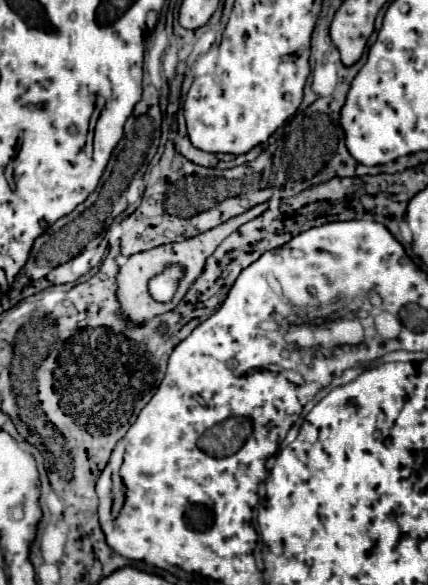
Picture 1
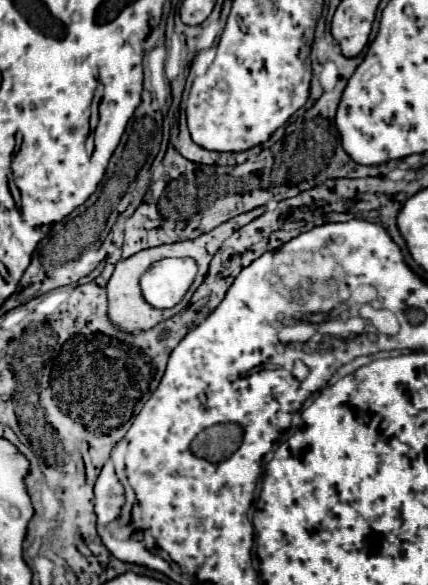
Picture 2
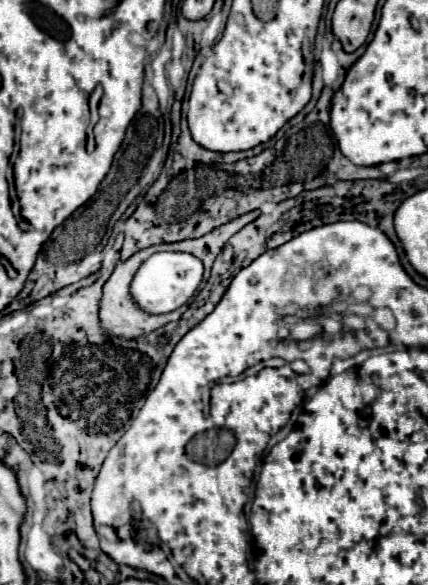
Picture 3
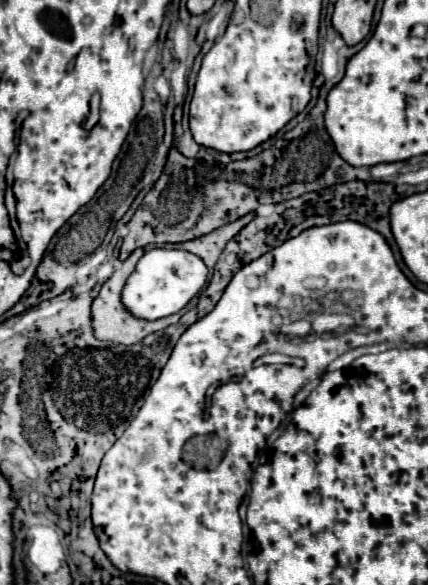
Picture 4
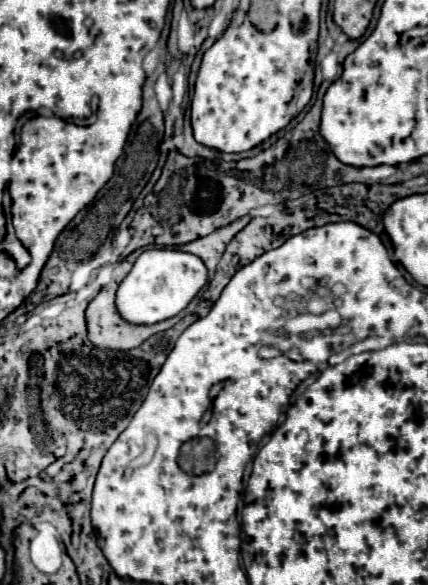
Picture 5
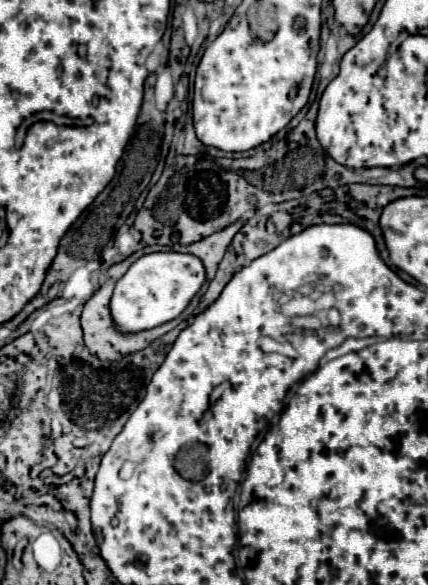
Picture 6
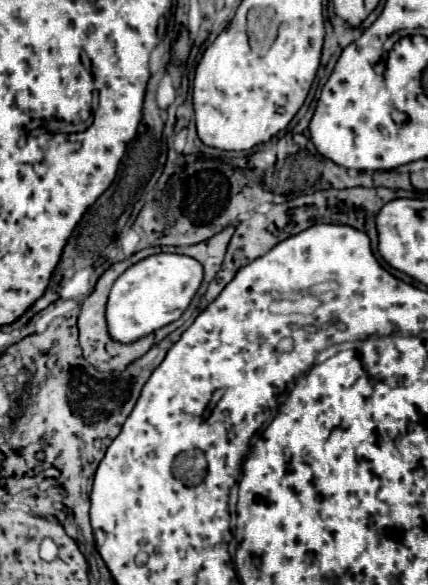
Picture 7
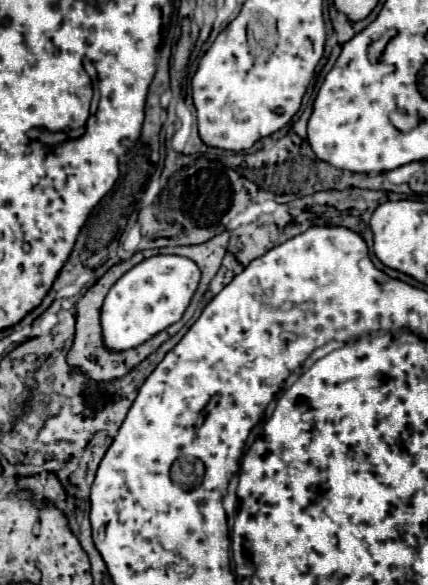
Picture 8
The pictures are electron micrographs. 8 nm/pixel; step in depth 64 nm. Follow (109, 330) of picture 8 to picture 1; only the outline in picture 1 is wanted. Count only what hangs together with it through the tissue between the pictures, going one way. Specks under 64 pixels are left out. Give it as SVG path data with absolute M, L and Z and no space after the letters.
M170 266L162 274L152 278L150 280L150 294L152 294L152 298L158 300L158 302L168 302L172 298L172 294L176 292L176 282L178 282L180 276L182 276L182 268Z

